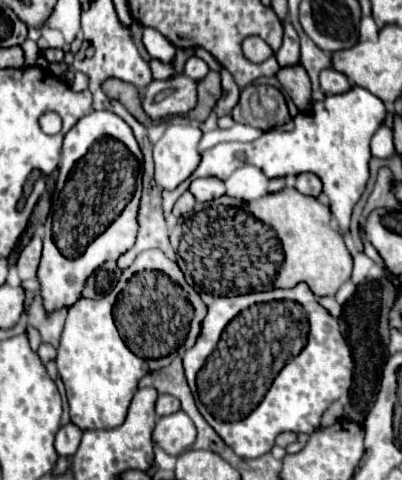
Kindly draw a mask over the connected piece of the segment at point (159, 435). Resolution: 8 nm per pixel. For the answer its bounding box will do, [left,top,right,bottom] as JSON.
[153,410,195,456]

